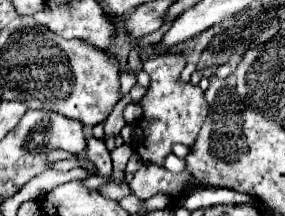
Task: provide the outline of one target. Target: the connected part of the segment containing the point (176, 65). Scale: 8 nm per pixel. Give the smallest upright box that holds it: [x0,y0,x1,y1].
[132,54,208,166]

